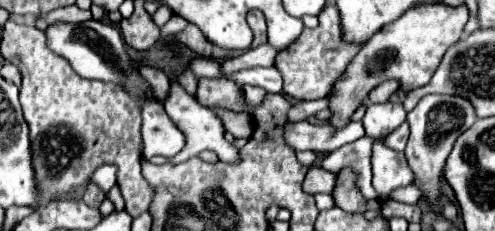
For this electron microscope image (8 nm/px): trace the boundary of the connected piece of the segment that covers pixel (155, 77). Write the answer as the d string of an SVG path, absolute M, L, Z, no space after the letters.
M132 60L132 66L134 66L134 68L140 72L140 76L150 84L152 98L158 100L158 102L164 102L164 100L168 98L168 86L170 86L168 76L166 76L162 70L156 70L156 68L138 64L136 60Z

